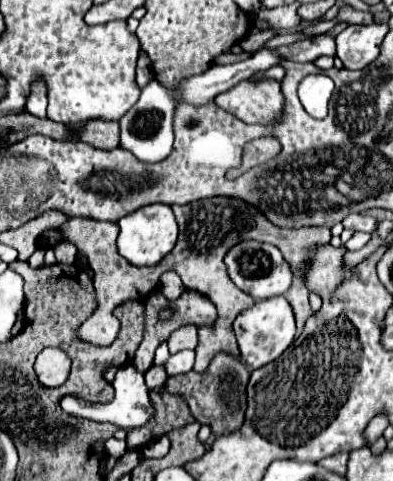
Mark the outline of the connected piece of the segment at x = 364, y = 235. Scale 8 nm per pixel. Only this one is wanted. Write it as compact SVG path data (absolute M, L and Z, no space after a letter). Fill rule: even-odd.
M354 232L354 236L344 246L348 250L360 250L362 246L366 246L370 242L370 238L372 238L372 234L368 234L368 232Z

